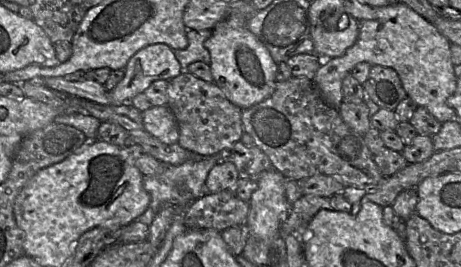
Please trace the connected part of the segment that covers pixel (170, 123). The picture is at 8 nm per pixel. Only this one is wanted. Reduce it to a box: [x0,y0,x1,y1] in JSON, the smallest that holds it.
[142,106,179,144]

